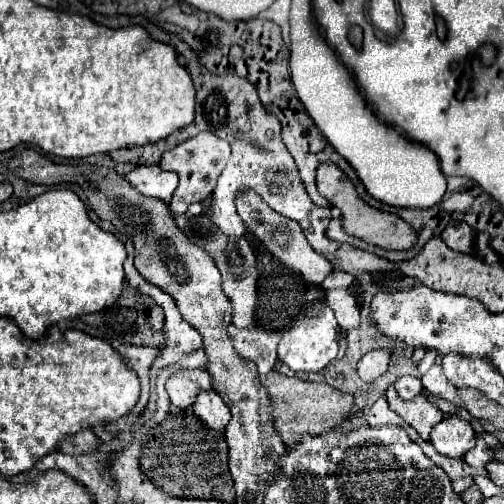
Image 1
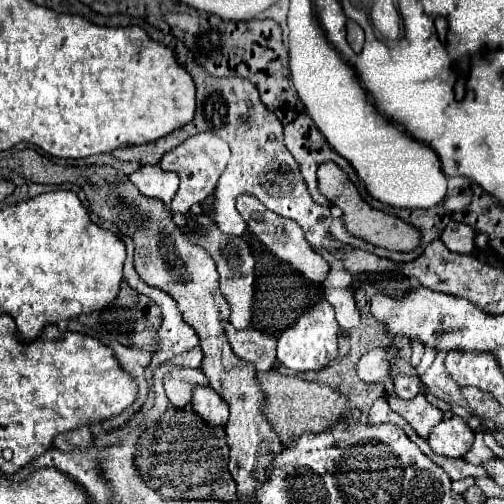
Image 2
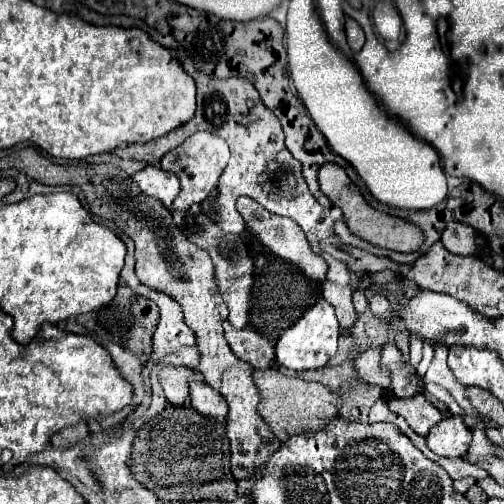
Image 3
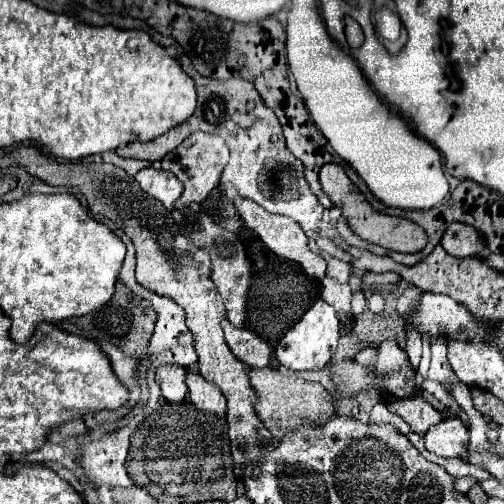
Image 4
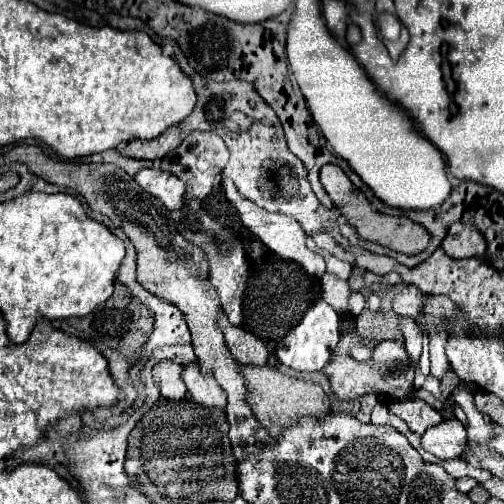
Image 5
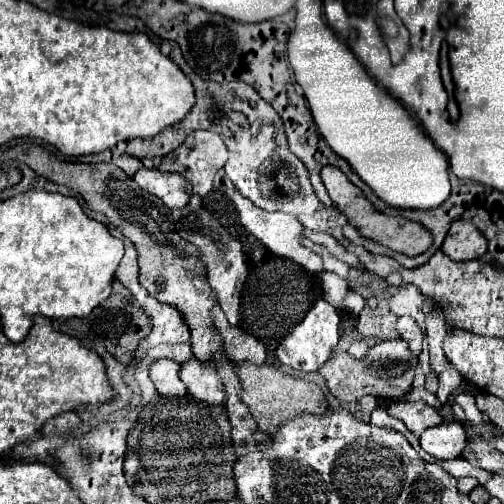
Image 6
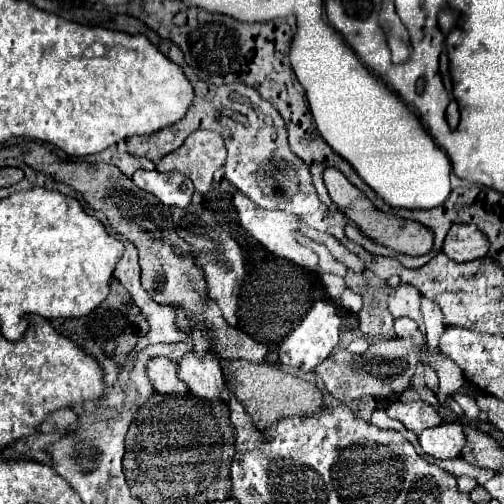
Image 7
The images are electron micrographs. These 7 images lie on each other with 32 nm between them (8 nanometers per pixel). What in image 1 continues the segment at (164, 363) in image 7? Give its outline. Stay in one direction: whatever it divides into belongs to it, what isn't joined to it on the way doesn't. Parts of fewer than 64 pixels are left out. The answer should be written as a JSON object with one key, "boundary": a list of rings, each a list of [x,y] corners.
{"boundary":[[[178,370],[168,378],[166,390],[170,402],[180,410],[186,410],[194,404],[198,392],[214,390],[214,384],[212,376],[206,370]]]}

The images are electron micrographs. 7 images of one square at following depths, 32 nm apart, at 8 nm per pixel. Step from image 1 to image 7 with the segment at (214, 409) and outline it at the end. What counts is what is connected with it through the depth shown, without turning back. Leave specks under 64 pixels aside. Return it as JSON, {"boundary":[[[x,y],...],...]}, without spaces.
{"boundary":[[[188,352],[178,362],[178,378],[186,382],[194,396],[204,400],[222,400],[226,386],[222,380],[220,362],[214,354],[206,354],[202,358],[194,352]]]}

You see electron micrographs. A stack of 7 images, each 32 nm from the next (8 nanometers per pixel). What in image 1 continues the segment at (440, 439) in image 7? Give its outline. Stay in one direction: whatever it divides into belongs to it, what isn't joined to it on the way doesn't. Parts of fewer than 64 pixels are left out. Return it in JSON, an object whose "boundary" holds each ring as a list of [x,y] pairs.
{"boundary":[[[446,416],[440,424],[432,428],[430,442],[434,448],[450,458],[462,458],[470,448],[476,446],[476,430],[470,422],[460,416]]]}

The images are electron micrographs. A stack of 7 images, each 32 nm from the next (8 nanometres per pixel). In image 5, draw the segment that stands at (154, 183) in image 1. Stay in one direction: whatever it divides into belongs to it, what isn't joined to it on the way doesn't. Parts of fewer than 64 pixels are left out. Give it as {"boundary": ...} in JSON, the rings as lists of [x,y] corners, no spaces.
{"boundary":[[[142,168],[134,176],[134,180],[140,184],[142,190],[162,200],[168,210],[176,210],[184,206],[186,184],[178,180],[172,172],[164,172],[158,168]]]}

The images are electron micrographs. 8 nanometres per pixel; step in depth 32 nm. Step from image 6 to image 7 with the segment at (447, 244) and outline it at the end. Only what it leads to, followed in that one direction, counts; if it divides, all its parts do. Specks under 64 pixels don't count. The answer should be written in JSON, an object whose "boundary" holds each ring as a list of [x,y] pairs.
{"boundary":[[[452,224],[446,234],[442,252],[454,262],[470,262],[488,254],[488,238],[476,224]]]}

